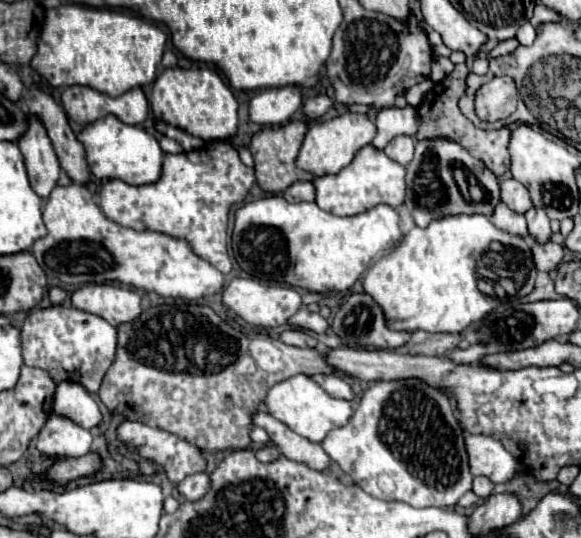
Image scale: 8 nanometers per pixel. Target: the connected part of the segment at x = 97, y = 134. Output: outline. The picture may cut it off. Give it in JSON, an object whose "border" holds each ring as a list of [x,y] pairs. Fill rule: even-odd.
{"border":[[[106,115],[78,133],[78,141],[86,149],[86,161],[98,179],[122,179],[130,185],[154,183],[162,171],[162,149],[158,141],[138,125],[126,125],[116,115]]]}

